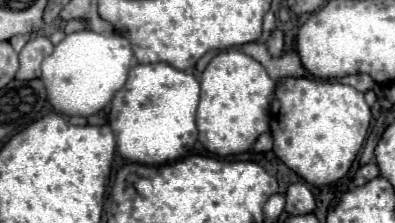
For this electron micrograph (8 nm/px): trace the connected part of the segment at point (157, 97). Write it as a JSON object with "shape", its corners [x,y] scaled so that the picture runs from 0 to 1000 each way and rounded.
{"shape":[[[420,278],[344,287],[324,332],[324,377],[294,413],[278,484],[278,574],[294,610],[299,682],[319,717],[354,735],[415,735],[471,700],[501,619],[501,448],[506,368],[491,332]]]}

